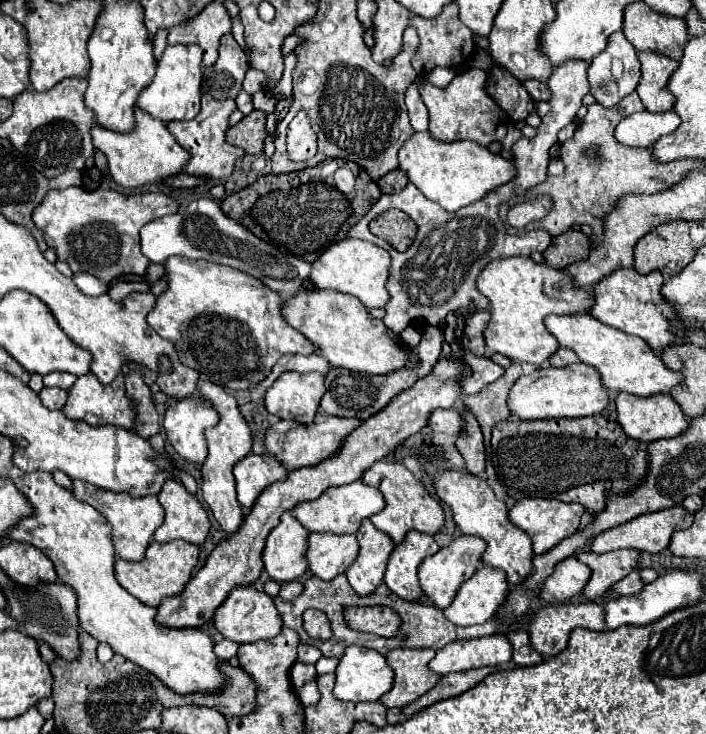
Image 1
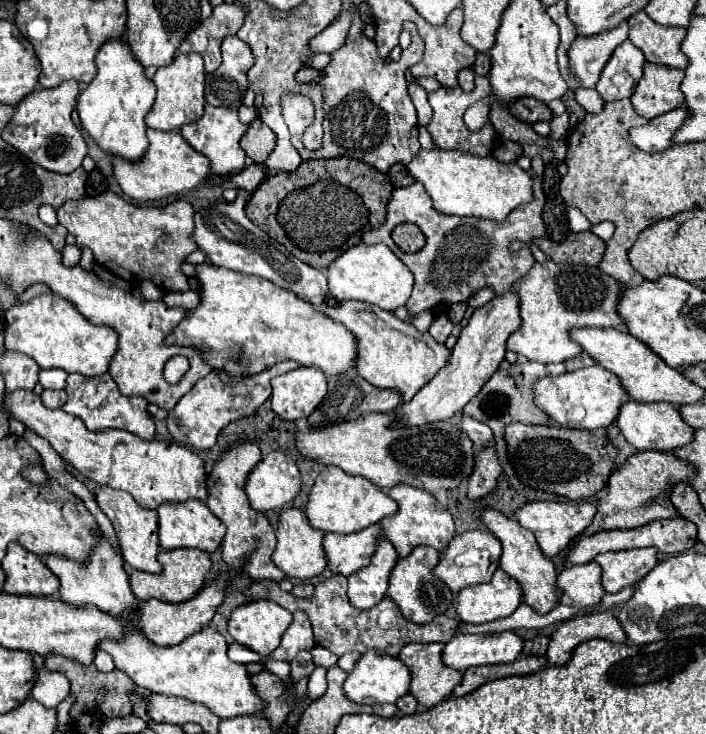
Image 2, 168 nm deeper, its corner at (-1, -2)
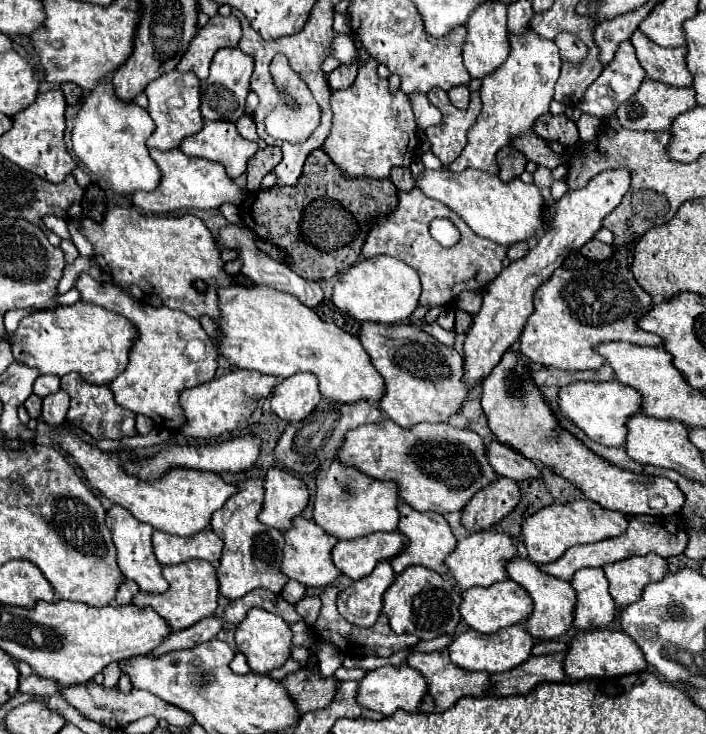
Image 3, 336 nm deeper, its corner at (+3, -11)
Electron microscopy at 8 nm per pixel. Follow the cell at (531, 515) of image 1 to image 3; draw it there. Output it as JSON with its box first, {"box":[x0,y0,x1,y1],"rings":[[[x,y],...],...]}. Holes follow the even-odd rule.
{"box":[523,500,627,564],"rings":[[[575,500],[567,504],[551,504],[529,516],[523,524],[523,542],[529,552],[529,558],[535,564],[555,562],[565,554],[567,548],[575,544],[599,542],[605,538],[615,538],[627,530],[627,518],[619,512],[599,508],[591,500]]]}

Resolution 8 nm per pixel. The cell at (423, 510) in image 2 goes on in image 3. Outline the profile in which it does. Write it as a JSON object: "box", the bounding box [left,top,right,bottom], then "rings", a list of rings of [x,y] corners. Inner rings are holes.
{"box":[391,504,457,576],"rings":[[[401,504],[399,506],[399,514],[401,514],[399,532],[403,532],[409,538],[409,546],[391,560],[393,570],[397,574],[401,574],[405,568],[409,568],[413,564],[419,564],[419,566],[425,566],[425,568],[429,568],[429,570],[445,576],[449,572],[449,568],[445,566],[445,558],[457,546],[457,540],[455,540],[451,528],[449,528],[447,520],[441,514],[437,514],[437,512],[417,512],[409,504]]]}

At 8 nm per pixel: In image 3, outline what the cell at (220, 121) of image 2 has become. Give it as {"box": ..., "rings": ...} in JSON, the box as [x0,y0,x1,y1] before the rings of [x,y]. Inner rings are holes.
{"box":[181,122,259,180],"rings":[[[205,122],[203,130],[181,142],[181,152],[187,156],[207,158],[225,166],[235,180],[247,170],[249,158],[259,150],[257,142],[245,140],[233,122]]]}

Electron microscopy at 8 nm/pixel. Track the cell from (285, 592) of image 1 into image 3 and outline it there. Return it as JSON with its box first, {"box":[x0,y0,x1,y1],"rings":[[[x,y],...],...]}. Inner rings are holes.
{"box":[297,596,321,628],"rings":[[[305,596],[303,600],[297,602],[297,612],[301,614],[303,622],[313,628],[313,624],[317,622],[317,616],[319,616],[319,610],[321,610],[321,600],[317,596]]]}

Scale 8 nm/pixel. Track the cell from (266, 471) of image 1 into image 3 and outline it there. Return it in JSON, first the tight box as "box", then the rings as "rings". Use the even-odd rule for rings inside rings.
{"box":[259,468,309,532],"rings":[[[269,468],[265,476],[265,504],[263,512],[259,514],[259,520],[271,528],[277,528],[281,532],[289,530],[293,526],[293,518],[299,516],[309,504],[309,490],[301,478],[295,478],[291,472],[283,468]]]}

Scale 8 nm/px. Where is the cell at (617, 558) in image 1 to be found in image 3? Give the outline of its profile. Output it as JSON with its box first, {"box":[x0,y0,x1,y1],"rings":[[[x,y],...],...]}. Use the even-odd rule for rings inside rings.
{"box":[605,554,667,608],"rings":[[[657,554],[631,556],[621,562],[605,564],[605,576],[609,578],[609,594],[619,608],[625,608],[639,600],[643,588],[649,582],[659,582],[667,574],[667,560]]]}

